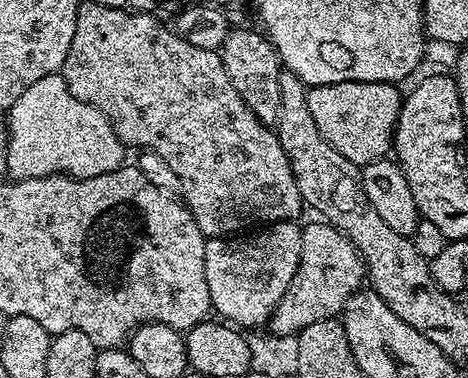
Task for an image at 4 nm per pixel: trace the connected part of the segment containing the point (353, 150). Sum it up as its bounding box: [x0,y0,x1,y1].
[306,81,404,165]

